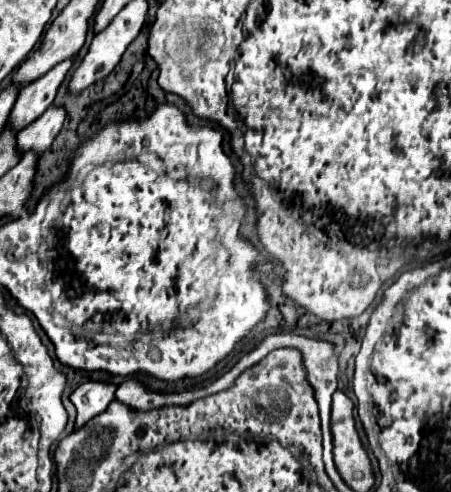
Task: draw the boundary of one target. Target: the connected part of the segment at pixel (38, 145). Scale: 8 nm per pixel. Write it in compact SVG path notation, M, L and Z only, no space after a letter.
M50 106L38 120L34 120L34 124L16 134L16 148L20 148L18 152L24 154L32 150L36 156L42 156L52 146L56 134L64 124L64 118L64 108Z

